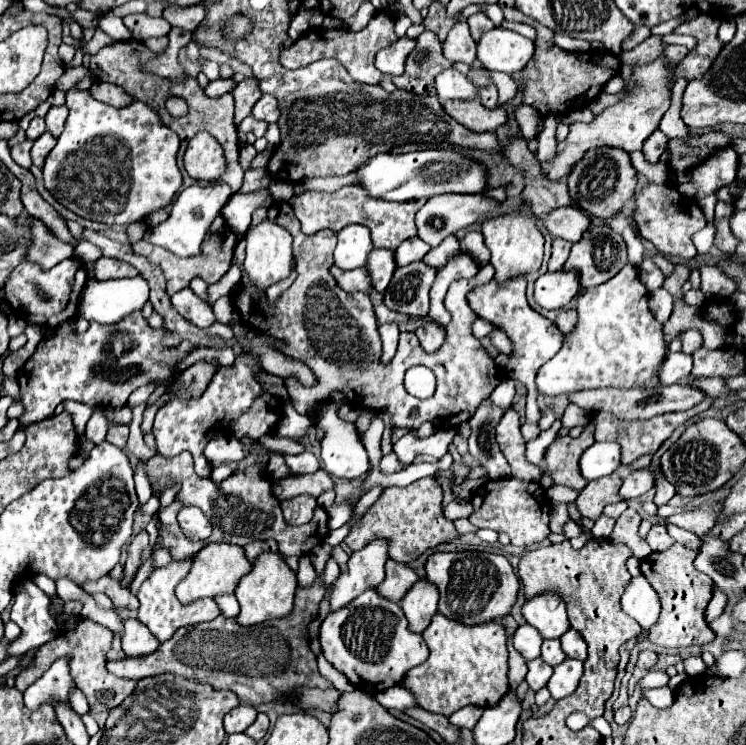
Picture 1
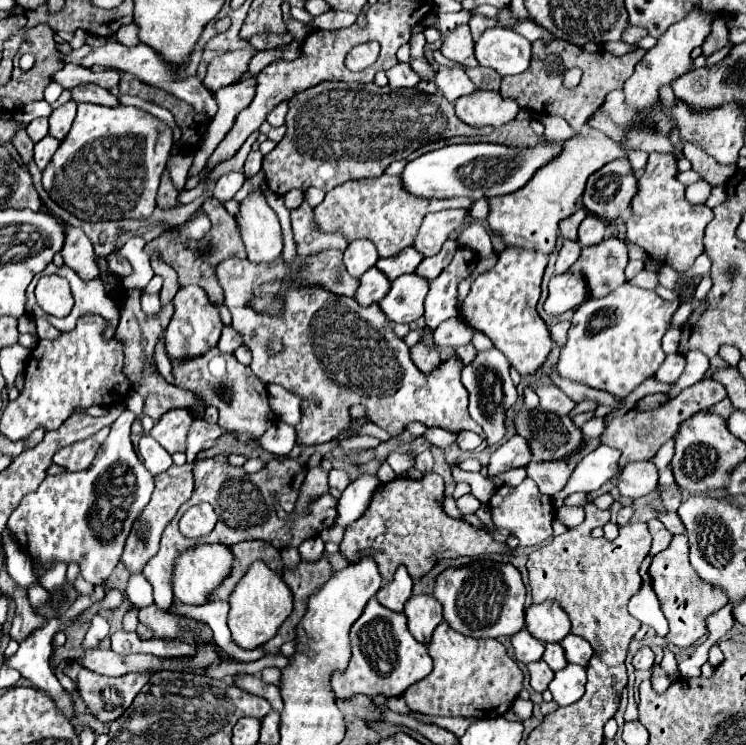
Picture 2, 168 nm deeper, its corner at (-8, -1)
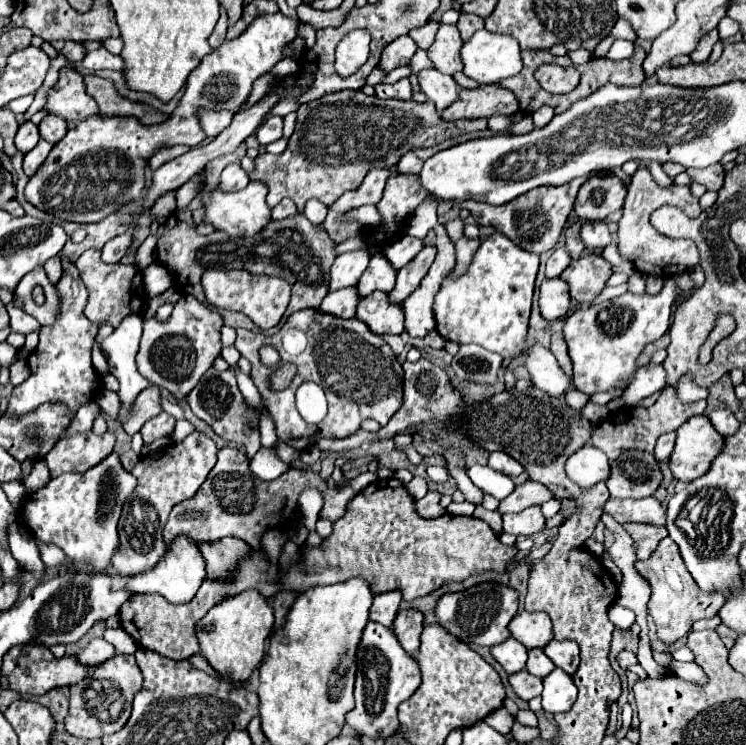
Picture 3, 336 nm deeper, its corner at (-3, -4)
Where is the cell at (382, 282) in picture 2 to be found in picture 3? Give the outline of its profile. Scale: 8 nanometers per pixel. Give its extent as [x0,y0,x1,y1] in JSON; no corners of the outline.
[317,288,359,318]

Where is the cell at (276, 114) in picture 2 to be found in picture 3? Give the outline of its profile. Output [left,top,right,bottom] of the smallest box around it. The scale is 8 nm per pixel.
[257,116,283,146]

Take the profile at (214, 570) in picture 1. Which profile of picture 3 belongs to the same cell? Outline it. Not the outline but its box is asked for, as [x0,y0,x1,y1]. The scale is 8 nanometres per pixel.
[125,536,205,604]

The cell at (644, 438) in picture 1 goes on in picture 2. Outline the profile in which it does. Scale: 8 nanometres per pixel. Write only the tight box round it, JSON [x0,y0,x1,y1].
[602,379,728,469]

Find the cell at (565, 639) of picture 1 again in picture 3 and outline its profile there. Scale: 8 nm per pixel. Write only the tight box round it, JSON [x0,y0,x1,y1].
[543,640,579,674]

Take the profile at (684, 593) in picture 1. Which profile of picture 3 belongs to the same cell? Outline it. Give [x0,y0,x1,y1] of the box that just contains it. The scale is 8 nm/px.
[637,538,725,644]

